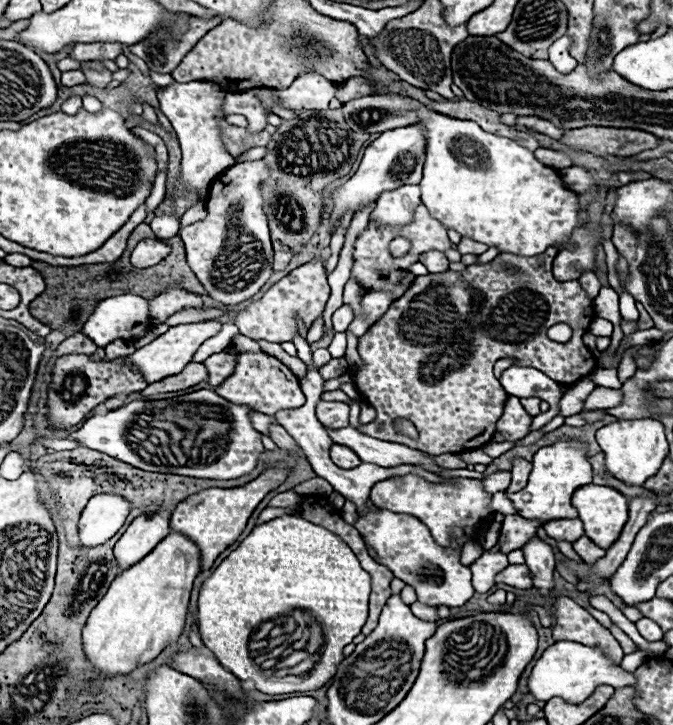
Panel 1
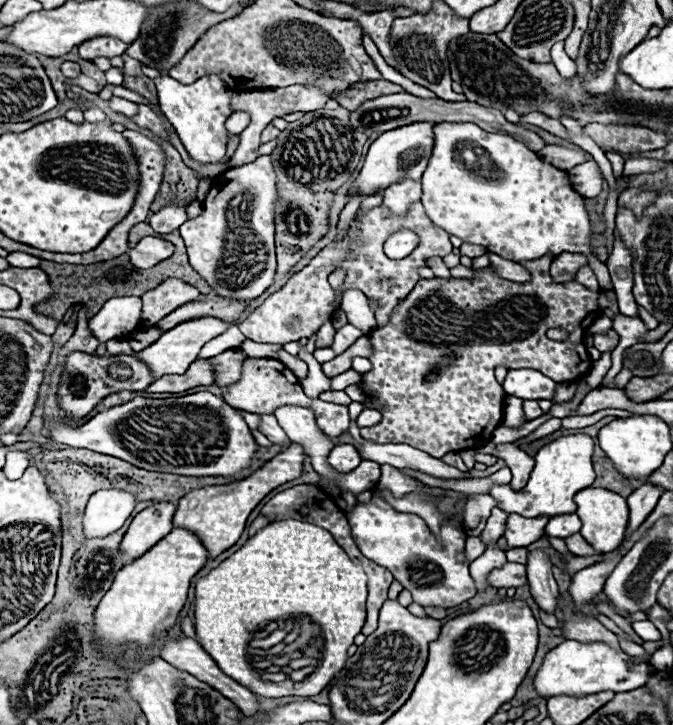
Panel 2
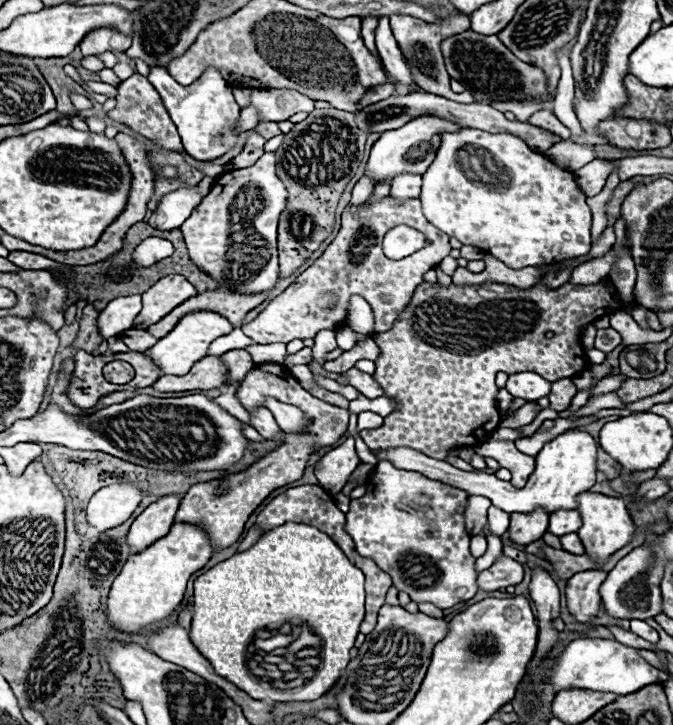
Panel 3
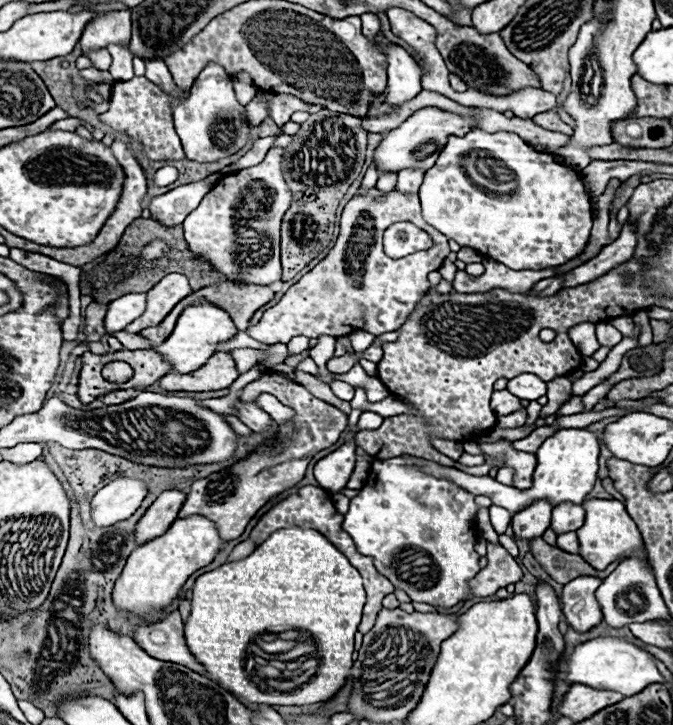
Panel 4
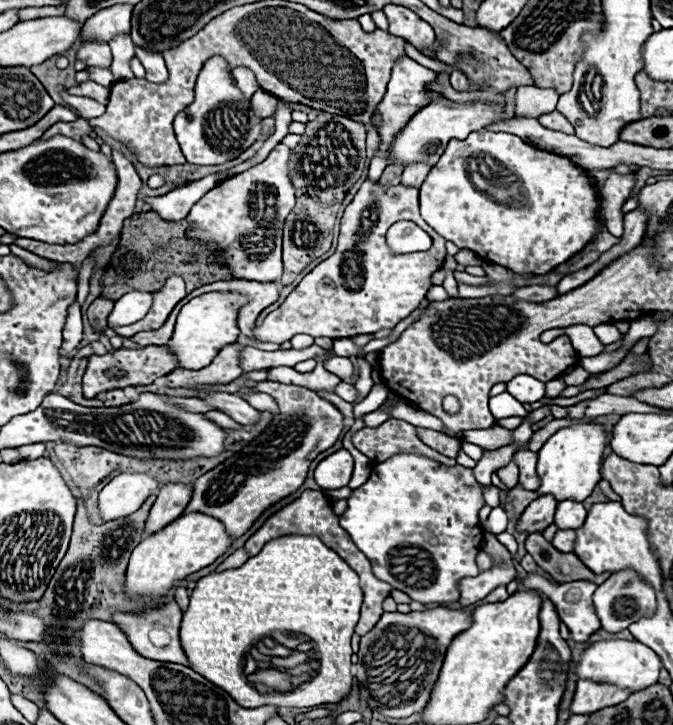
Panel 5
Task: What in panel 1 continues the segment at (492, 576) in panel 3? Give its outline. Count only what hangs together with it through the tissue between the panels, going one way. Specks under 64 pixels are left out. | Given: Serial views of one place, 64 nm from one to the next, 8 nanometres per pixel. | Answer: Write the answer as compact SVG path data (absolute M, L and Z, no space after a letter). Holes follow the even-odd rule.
M510 564L502 572L498 572L494 580L496 580L496 584L502 582L502 584L508 584L514 588L532 588L530 570L526 564Z

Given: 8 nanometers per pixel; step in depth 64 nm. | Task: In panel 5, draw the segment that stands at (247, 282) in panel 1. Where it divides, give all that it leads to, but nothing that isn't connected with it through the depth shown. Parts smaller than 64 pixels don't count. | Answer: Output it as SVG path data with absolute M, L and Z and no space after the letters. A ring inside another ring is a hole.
M278 144L262 164L236 174L206 192L188 214L188 220L192 222L188 238L216 242L234 278L272 282L282 276L282 226L296 204L288 168L290 158L292 150Z

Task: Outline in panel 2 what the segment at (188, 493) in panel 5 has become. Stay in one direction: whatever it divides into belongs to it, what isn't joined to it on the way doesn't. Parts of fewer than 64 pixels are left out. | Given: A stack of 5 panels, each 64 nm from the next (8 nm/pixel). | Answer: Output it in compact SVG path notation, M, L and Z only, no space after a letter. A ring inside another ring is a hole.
M158 502L146 510L142 510L132 520L128 532L124 534L122 546L120 546L126 562L130 562L130 560L138 558L140 554L144 554L146 550L150 550L150 546L154 546L154 542L162 540L172 530L174 512L176 512L174 502Z

